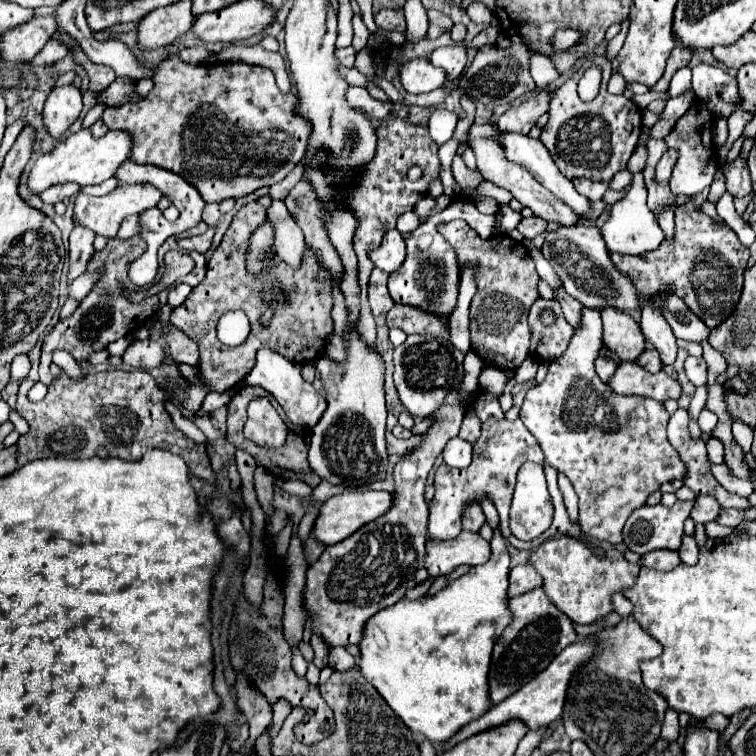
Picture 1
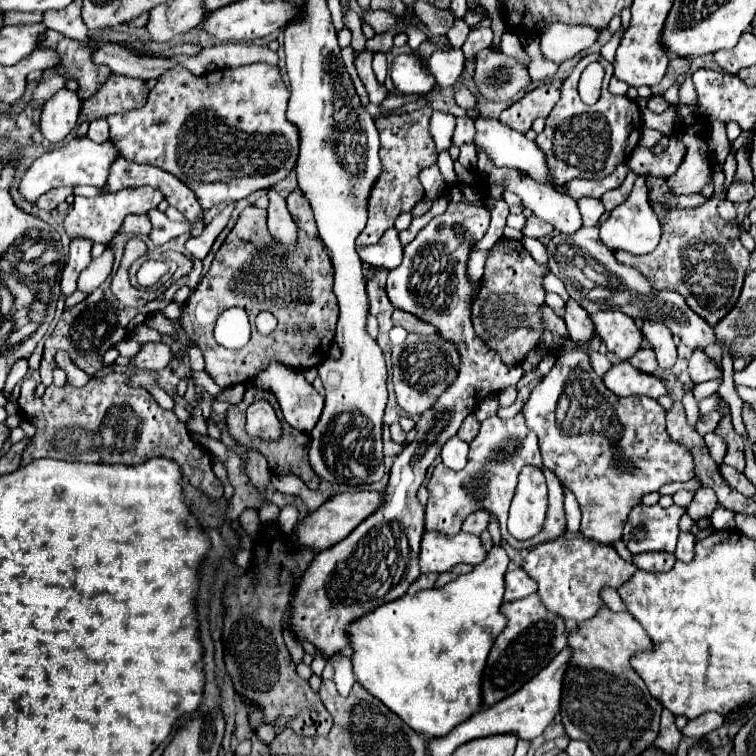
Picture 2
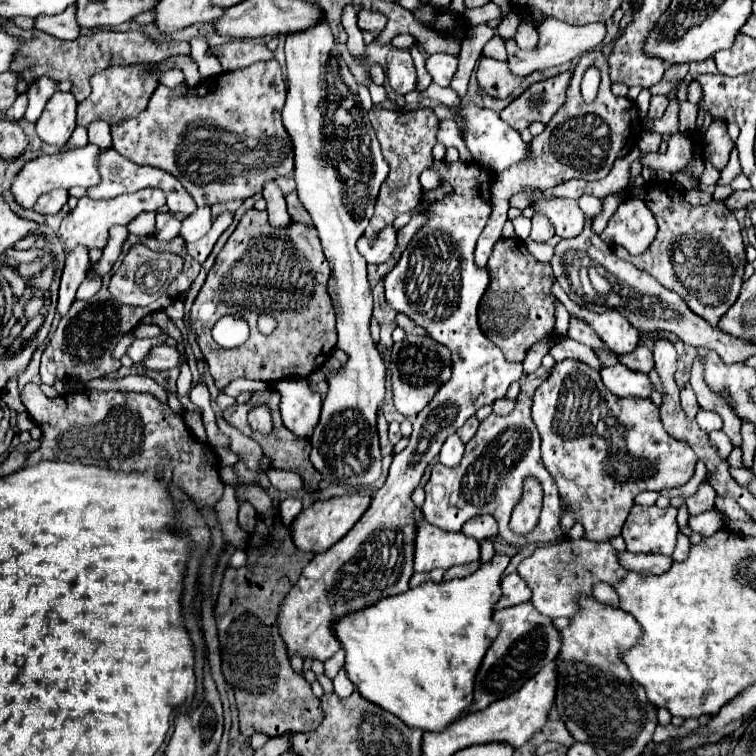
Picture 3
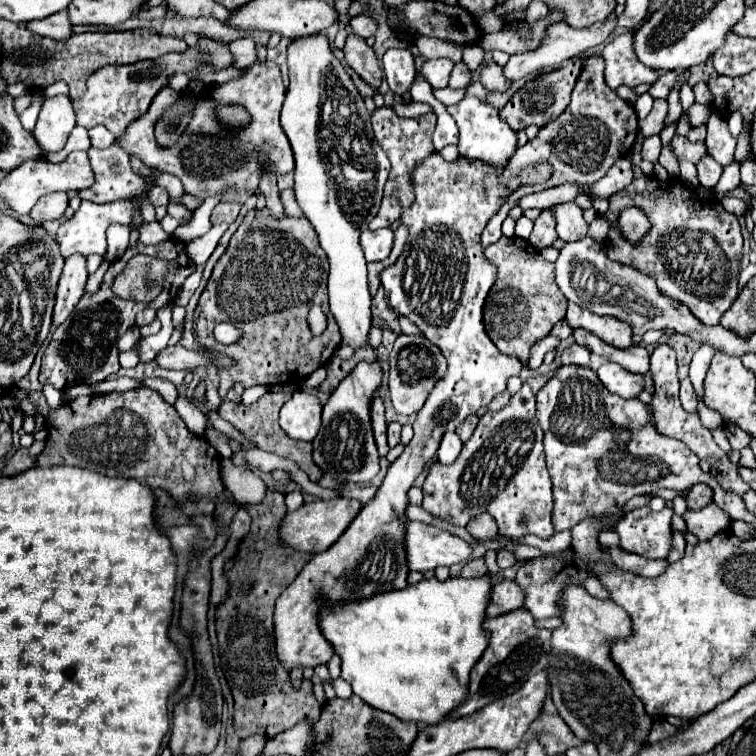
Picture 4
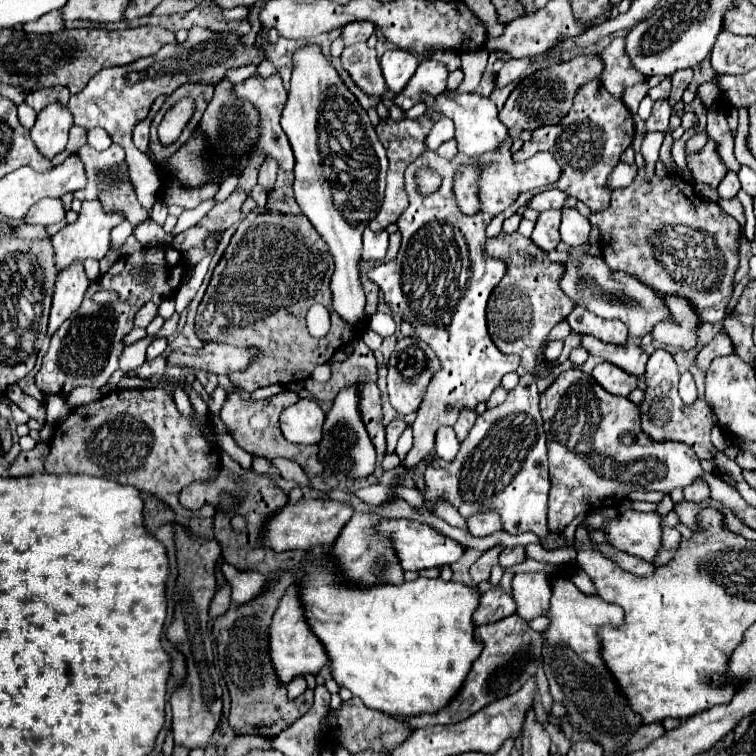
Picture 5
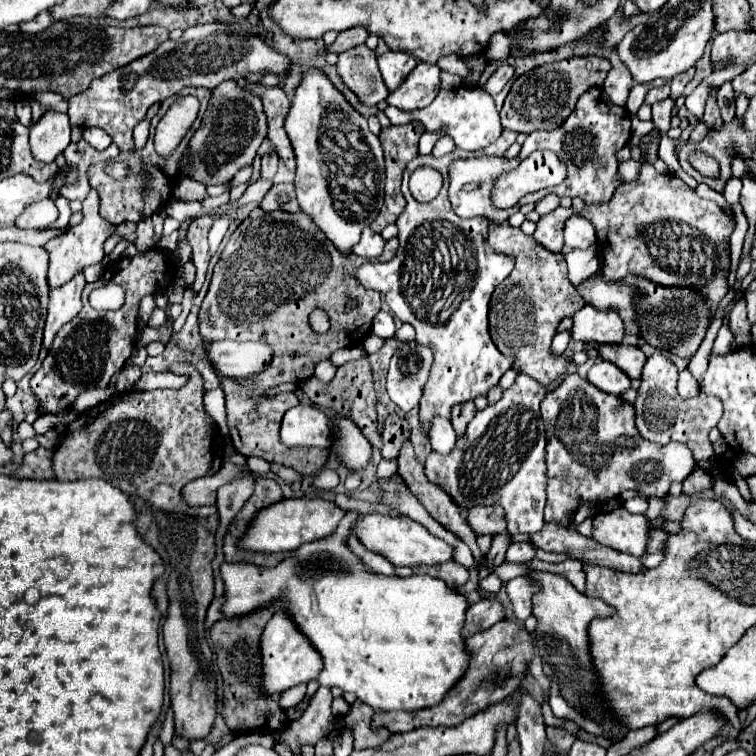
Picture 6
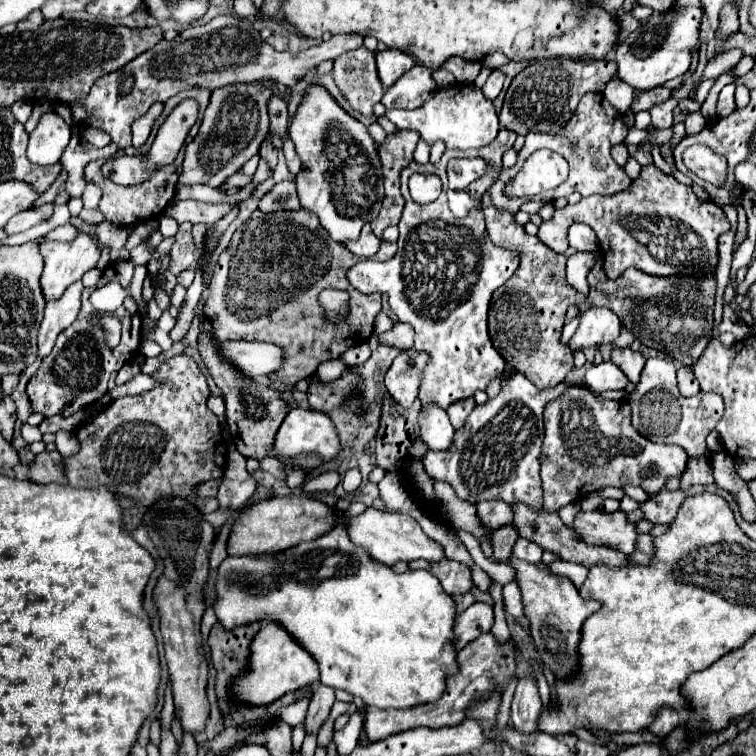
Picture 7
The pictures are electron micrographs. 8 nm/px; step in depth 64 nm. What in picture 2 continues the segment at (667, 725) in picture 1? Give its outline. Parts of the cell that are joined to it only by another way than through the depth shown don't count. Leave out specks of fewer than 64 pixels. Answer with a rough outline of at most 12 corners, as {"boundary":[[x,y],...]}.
{"boundary":[[670,710],[662,714],[660,734],[654,746],[674,754],[682,734]]}

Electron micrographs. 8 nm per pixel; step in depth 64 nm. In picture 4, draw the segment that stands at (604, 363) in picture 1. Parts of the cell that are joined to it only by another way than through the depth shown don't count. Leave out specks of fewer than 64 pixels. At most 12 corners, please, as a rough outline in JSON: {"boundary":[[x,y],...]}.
{"boundary":[[572,344],[558,352],[562,364],[590,364],[590,350]]}

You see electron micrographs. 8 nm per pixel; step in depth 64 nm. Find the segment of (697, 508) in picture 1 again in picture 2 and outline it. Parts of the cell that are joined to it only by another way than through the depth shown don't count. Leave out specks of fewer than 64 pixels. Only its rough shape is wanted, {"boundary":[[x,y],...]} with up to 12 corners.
{"boundary":[[698,488],[688,516],[710,518],[718,506],[710,488]]}

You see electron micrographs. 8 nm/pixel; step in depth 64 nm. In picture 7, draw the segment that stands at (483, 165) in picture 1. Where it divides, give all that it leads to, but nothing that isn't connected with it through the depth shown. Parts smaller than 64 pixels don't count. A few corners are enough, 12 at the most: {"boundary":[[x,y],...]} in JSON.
{"boundary":[[574,222],[568,242],[574,250],[598,250],[596,232]]}

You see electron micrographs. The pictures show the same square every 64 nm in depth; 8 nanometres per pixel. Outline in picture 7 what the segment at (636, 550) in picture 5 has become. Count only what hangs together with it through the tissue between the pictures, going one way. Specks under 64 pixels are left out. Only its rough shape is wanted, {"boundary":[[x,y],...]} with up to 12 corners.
{"boundary":[[580,512],[574,530],[588,544],[628,556],[638,530],[626,512]]}

